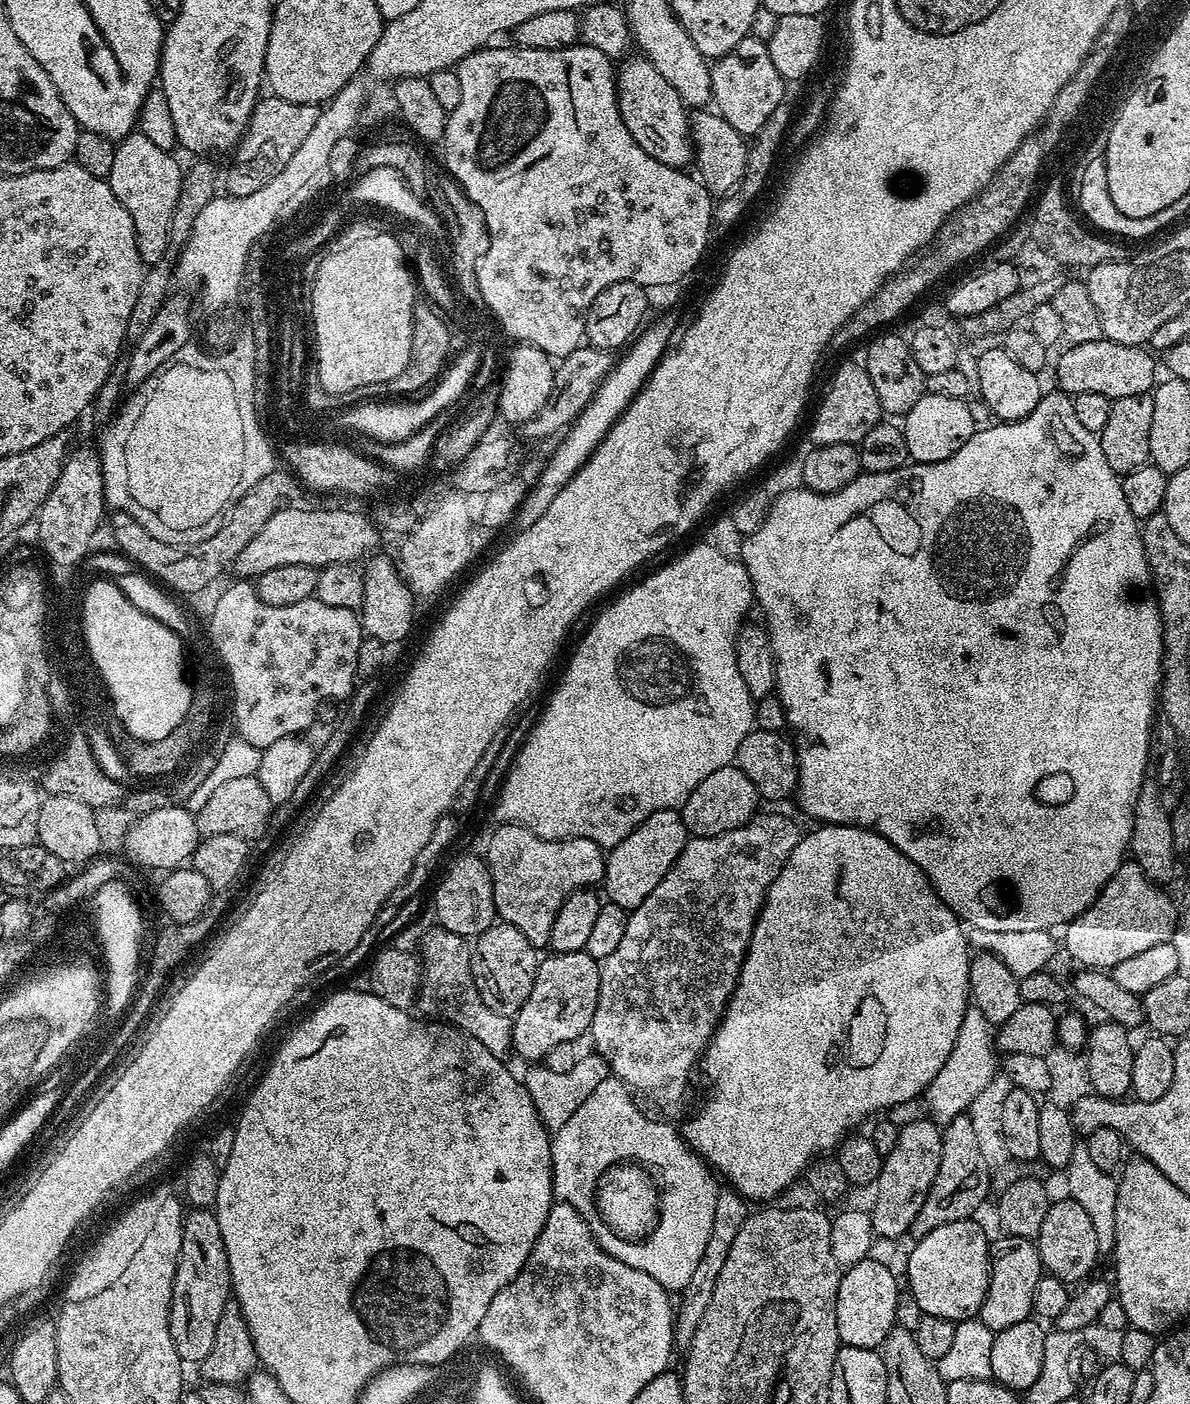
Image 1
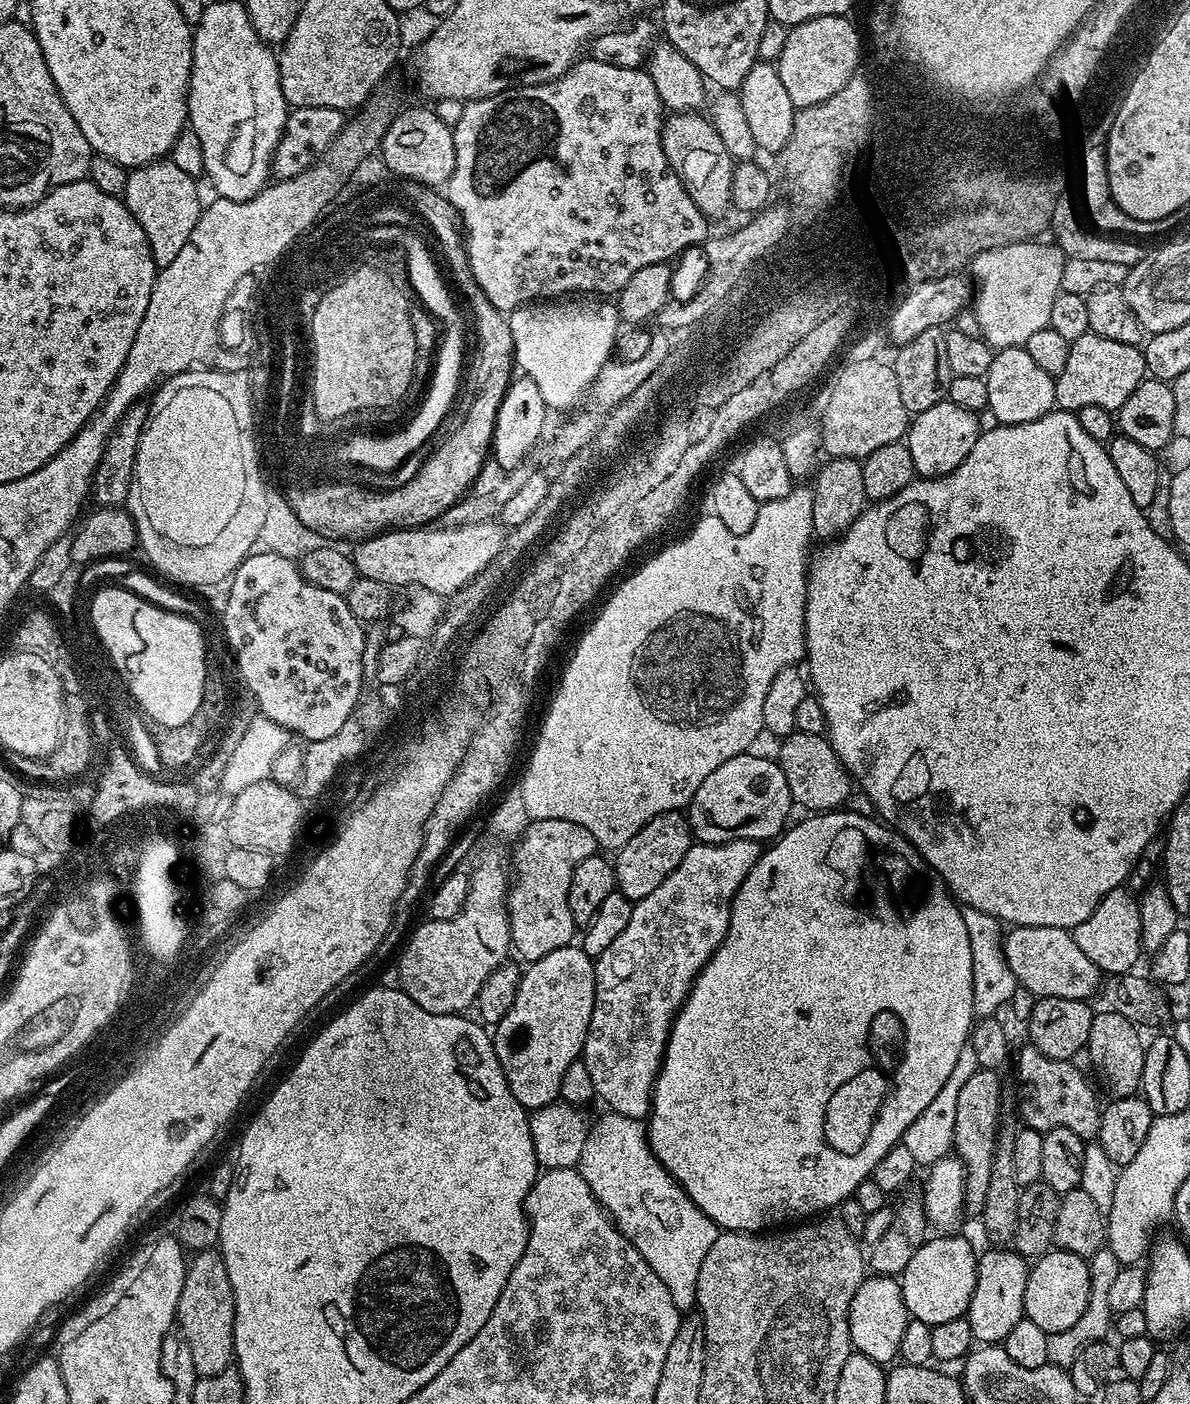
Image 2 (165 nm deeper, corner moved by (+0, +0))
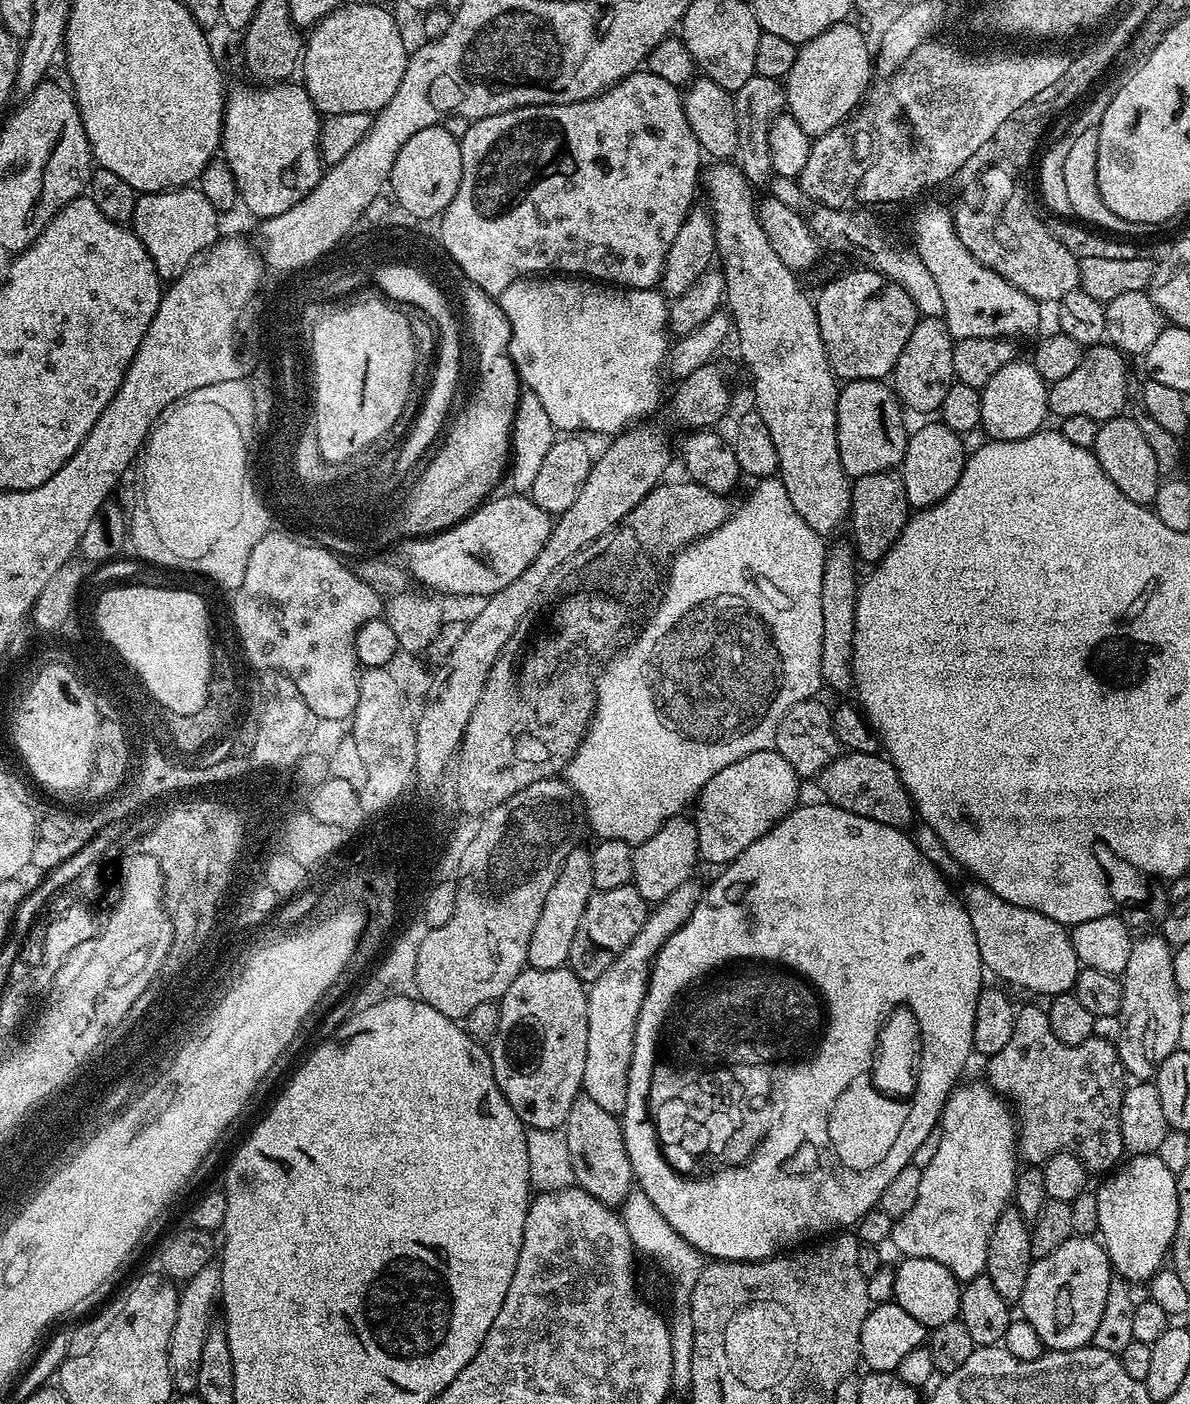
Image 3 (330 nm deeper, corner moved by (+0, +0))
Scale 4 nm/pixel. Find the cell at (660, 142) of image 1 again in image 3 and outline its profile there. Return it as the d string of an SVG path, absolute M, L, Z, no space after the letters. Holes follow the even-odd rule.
M716 162L711 166L713 168L705 167L703 169L702 188L703 191L704 188L708 191L708 201L706 201L706 204L713 215L712 225L716 231L716 250L724 274L724 300L726 301L726 308L731 315L735 335L740 335L740 356L748 363L748 368L752 371L752 388L756 391L754 411L761 416L762 421L766 424L766 429L770 432L770 438L773 439L774 449L777 450L778 479L786 486L786 494L790 494L790 502L794 502L794 510L798 510L798 514L802 514L802 522L806 522L806 526L810 526L820 537L828 538L831 532L838 531L843 524L845 527L846 521L849 519L852 510L852 485L849 476L842 470L842 462L838 454L838 438L836 437L838 377L832 373L832 367L824 349L814 300L811 295L808 297L800 289L800 284L796 281L799 280L797 273L791 272L786 266L786 262L782 262L782 258L778 258L778 254L774 254L774 246L770 246L770 242L766 238L766 230L762 230L760 225L758 208L754 200L752 204L753 185L749 184L744 173L732 162Z

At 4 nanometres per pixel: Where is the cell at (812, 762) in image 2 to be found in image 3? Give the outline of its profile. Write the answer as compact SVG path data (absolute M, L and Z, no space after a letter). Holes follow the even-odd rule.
M845 751L823 768L818 783L827 803L850 814L858 814L862 818L870 818L901 830L907 829L907 824L914 820L910 794L892 761L883 755Z

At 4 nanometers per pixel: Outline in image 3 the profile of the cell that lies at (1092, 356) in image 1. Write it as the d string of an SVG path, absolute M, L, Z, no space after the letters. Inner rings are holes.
M1107 342L1093 344L1083 353L1081 362L1066 378L1050 384L1048 389L1048 411L1053 417L1063 418L1074 414L1086 414L1086 418L1094 418L1101 422L1114 420L1125 411L1124 403L1128 400L1128 364L1125 353L1112 347Z

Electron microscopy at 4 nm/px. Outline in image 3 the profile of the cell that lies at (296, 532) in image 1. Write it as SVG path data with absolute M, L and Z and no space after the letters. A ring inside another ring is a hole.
M511 494L506 497L489 499L480 505L476 511L444 532L437 532L435 536L412 538L404 548L403 567L409 577L420 584L426 584L438 592L449 592L452 596L493 596L498 590L510 586L518 574L526 570L540 553L548 536L552 532L554 520L544 509L540 509L533 500L524 494Z

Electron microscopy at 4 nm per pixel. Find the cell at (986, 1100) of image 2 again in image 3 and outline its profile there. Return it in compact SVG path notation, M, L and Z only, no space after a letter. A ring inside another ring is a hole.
M1028 1004L1015 1013L1010 1042L998 1053L987 1057L986 1064L986 1082L1010 1101L1018 1117L1018 1152L1023 1159L1024 1156L1028 1159L1029 1165L1043 1165L1045 1160L1059 1152L1074 1154L1092 1174L1107 1173L1121 1163L1125 1150L1120 1111L1126 1071L1120 1063L1117 1045L1111 1039L1093 1038L1075 1046L1058 1042L1054 1030L1050 1030L1047 1011L1036 1004Z

